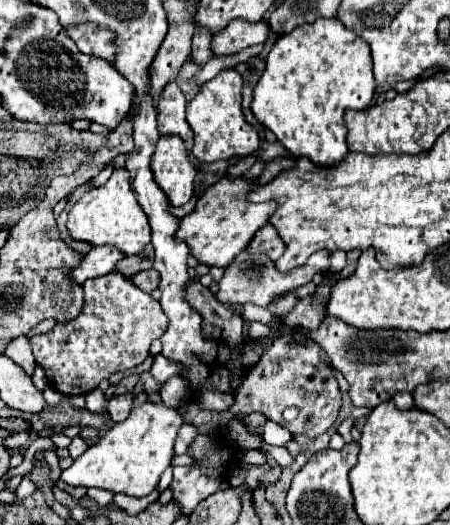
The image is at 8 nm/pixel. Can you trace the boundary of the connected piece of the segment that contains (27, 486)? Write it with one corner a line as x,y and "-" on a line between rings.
31,472
23,476
20,485
17,488
16,498
18,502
23,502
23,500
35,491
36,486
30,479

